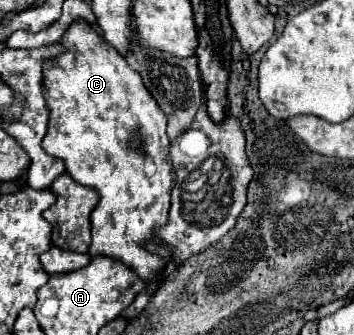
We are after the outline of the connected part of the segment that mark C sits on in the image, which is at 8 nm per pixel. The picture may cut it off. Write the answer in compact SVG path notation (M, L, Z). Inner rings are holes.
M76 19L66 31L64 35L60 37L58 45L64 47L64 53L56 57L56 61L46 61L44 65L44 93L46 93L46 105L48 105L48 113L50 113L50 119L48 119L48 133L44 135L42 139L42 149L48 153L48 155L54 155L58 159L64 161L66 165L66 173L76 181L76 183L82 183L82 185L88 185L88 187L94 187L98 193L100 193L100 203L96 205L96 209L92 211L92 243L90 243L90 255L106 255L106 257L114 257L116 261L122 261L124 265L132 267L142 279L148 281L148 289L144 293L140 293L136 297L136 301L122 313L124 317L132 319L136 317L136 313L140 309L144 309L144 305L152 299L154 295L154 289L158 287L158 283L162 281L162 259L158 255L152 255L144 249L144 241L154 241L158 239L154 235L154 225L158 223L164 223L168 219L168 209L170 209L170 189L174 185L174 171L172 171L172 165L170 165L170 157L168 157L168 147L170 147L170 139L166 135L166 115L162 113L162 109L158 109L158 103L154 101L154 97L148 93L148 89L142 85L142 79L138 77L138 73L134 73L134 69L130 69L130 65L126 63L126 59L112 47L108 45L86 21L82 19ZM134 135L138 137L138 143L132 145L132 139Z

